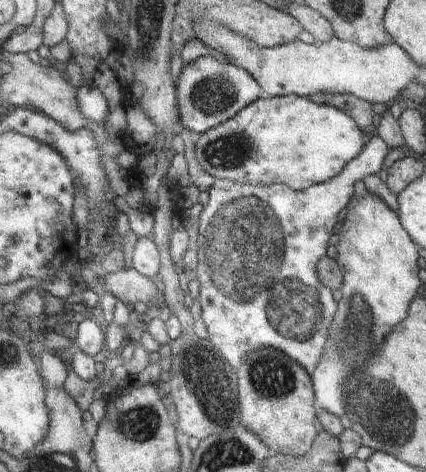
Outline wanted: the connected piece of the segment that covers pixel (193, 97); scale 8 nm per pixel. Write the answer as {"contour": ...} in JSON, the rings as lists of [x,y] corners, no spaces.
{"contour":[[[203,49],[196,51],[195,57],[183,66],[175,85],[175,94],[181,125],[190,132],[203,134],[232,119],[263,96],[260,83],[247,70],[226,61],[224,57],[206,55]]]}

